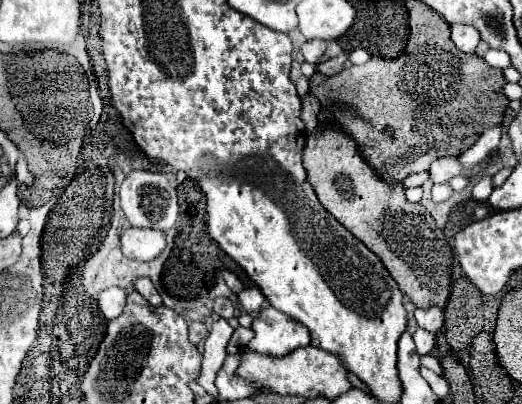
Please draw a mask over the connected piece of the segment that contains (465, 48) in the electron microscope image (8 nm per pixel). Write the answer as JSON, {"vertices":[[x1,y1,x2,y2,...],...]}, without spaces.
{"vertices":[[450,25,450,39,462,53,474,53,480,43,480,33,468,25]]}

